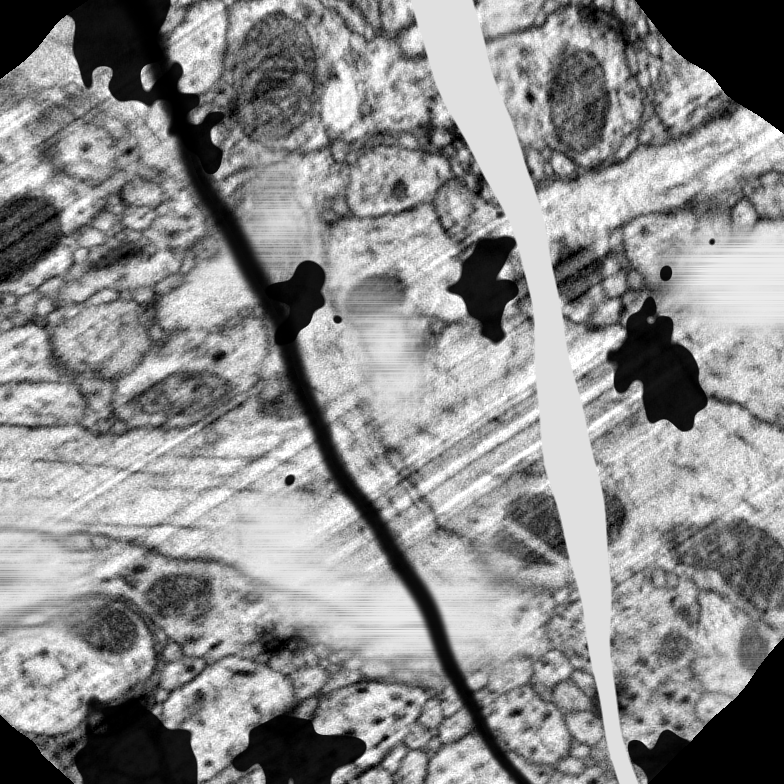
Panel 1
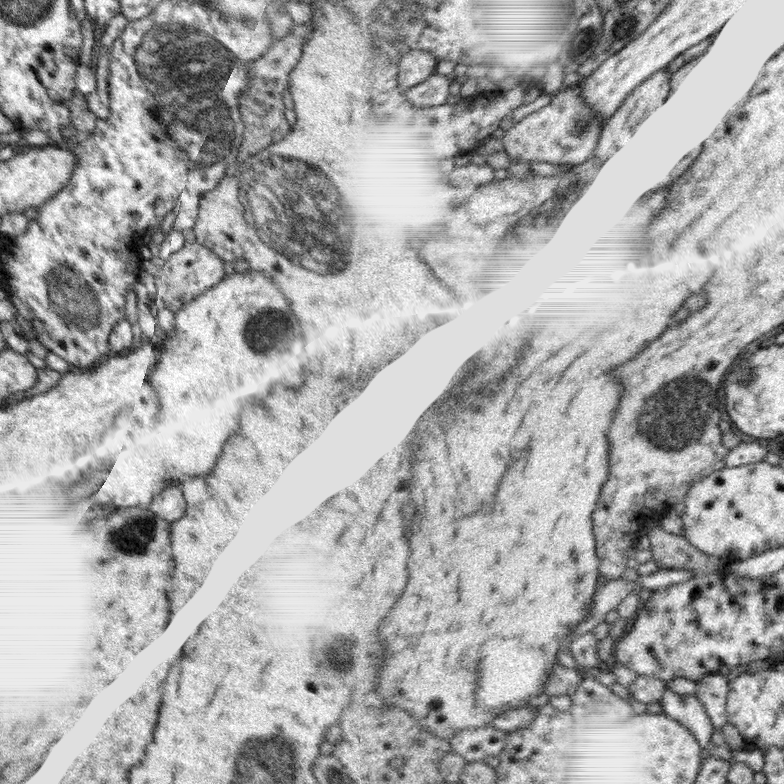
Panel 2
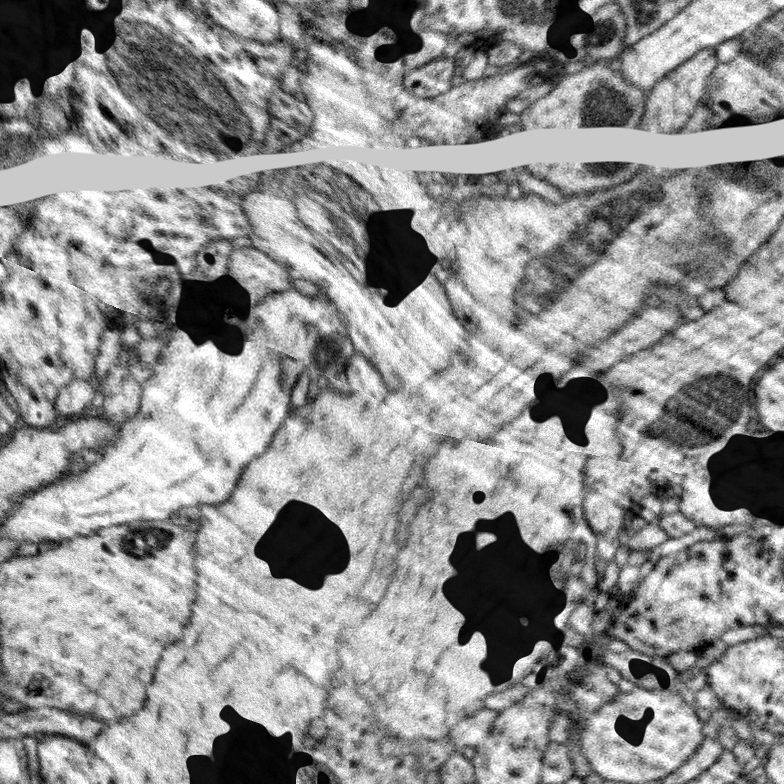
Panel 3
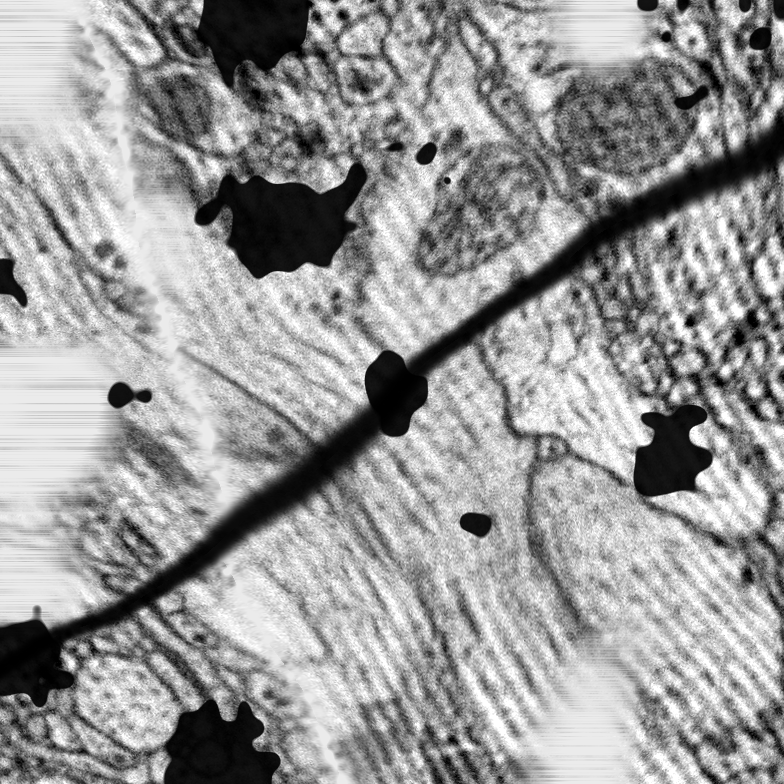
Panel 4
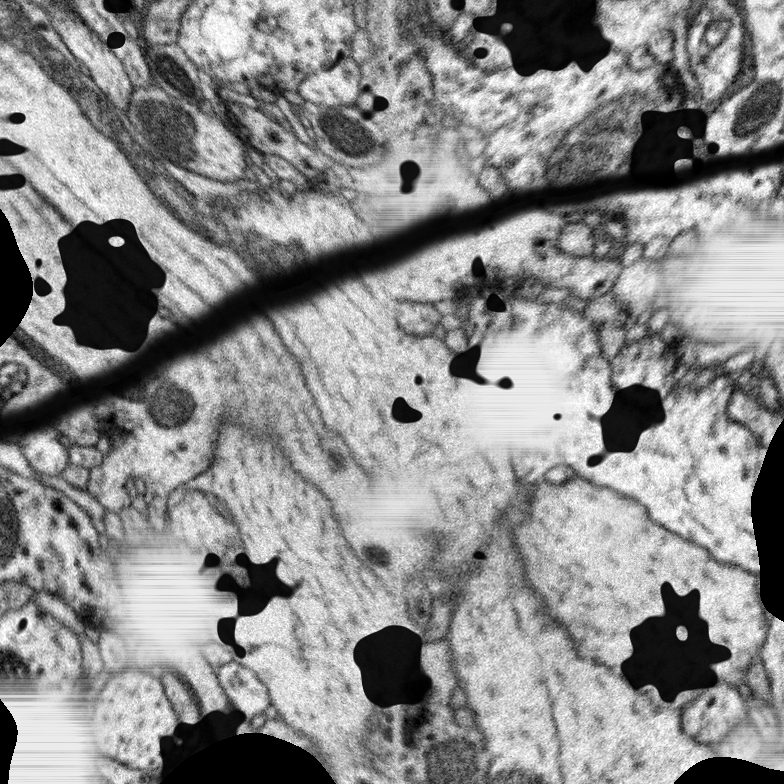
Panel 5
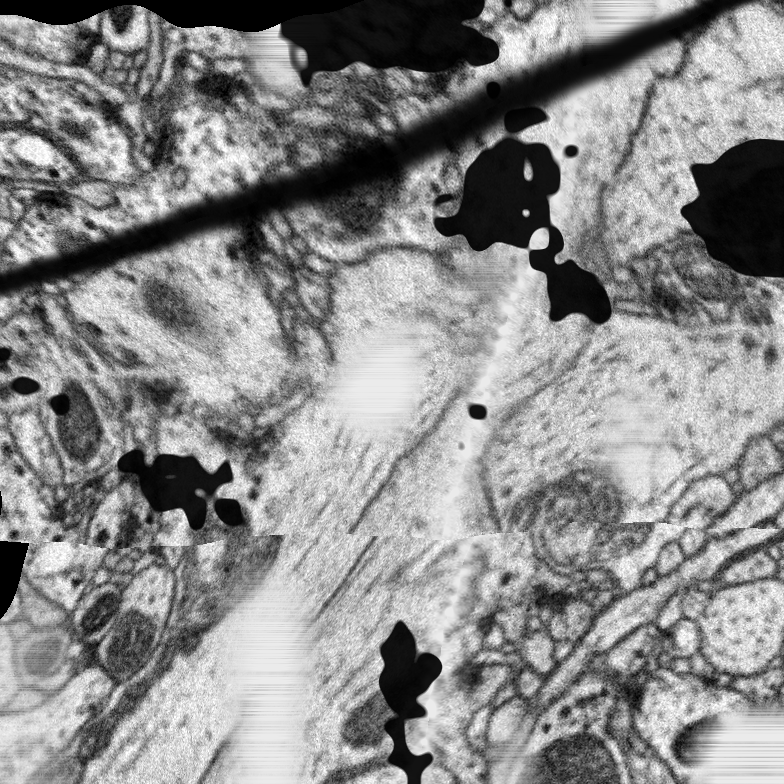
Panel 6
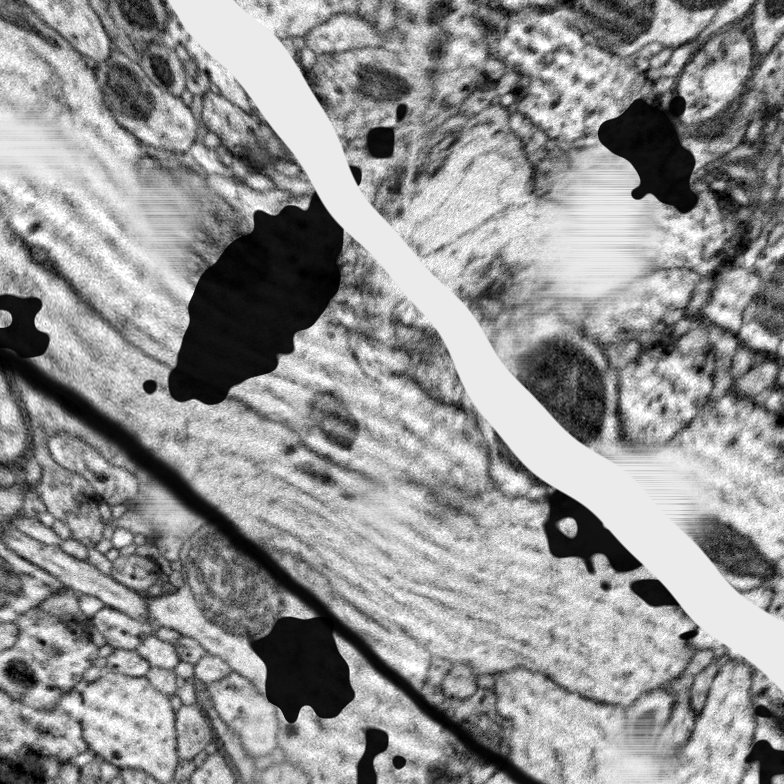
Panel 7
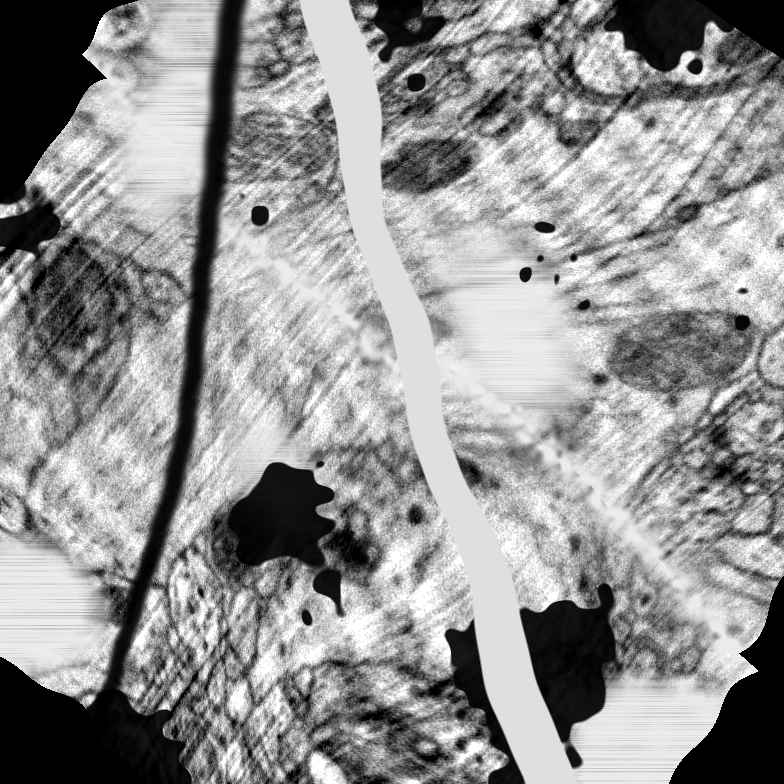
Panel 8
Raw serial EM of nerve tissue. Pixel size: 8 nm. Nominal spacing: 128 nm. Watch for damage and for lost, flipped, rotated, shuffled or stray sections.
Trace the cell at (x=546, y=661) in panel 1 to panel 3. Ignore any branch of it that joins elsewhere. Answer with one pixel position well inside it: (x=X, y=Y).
(x=472, y=731)

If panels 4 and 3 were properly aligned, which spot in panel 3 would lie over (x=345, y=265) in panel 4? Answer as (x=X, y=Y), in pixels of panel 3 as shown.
(x=453, y=279)

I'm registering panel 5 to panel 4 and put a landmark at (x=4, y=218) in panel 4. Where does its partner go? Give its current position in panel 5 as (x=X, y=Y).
(x=33, y=223)

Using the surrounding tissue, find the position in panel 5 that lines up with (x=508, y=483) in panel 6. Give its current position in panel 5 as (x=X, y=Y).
(x=242, y=494)

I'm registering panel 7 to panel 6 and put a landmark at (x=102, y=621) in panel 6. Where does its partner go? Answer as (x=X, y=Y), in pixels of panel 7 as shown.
(x=157, y=68)

